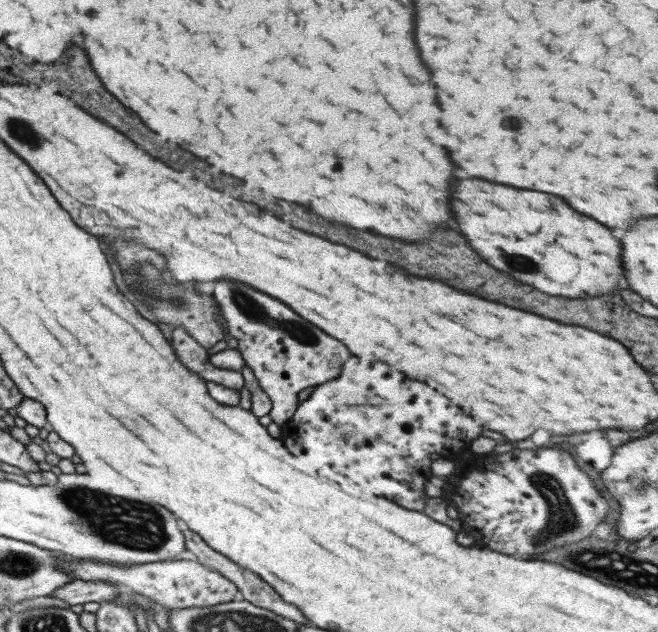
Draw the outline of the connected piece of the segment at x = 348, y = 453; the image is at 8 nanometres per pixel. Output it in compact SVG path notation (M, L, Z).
M351 356L337 378L331 382L323 382L311 390L311 394L297 406L293 418L281 426L281 442L283 446L297 458L305 460L315 472L319 472L325 480L333 480L337 484L353 482L371 492L383 492L387 500L407 508L417 510L425 506L427 500L415 500L415 492L423 492L425 482L431 478L429 464L435 458L447 458L451 462L459 460L465 452L469 452L471 442L479 438L483 432L483 422L477 422L463 414L449 398L429 388L419 380L407 380L401 372L393 370L381 362L367 362Z

